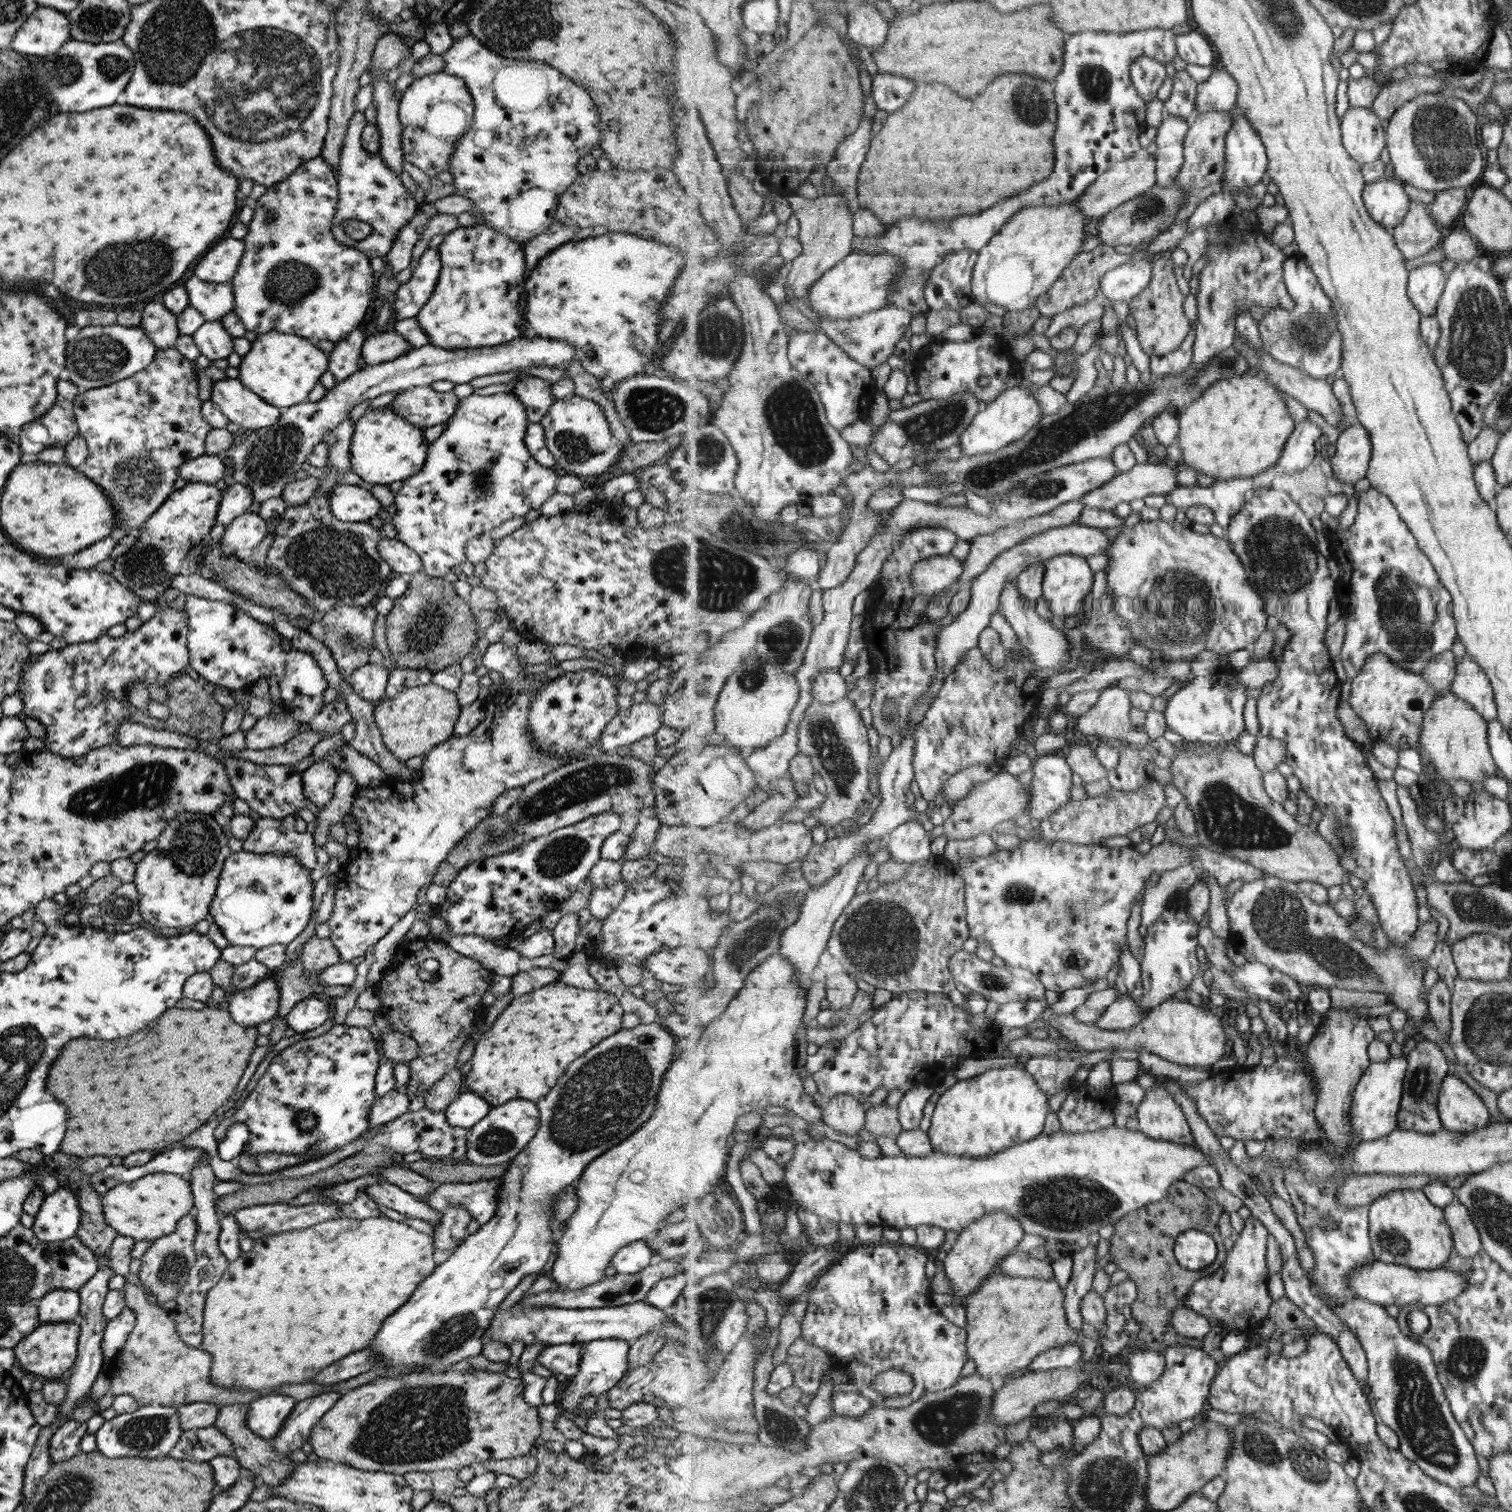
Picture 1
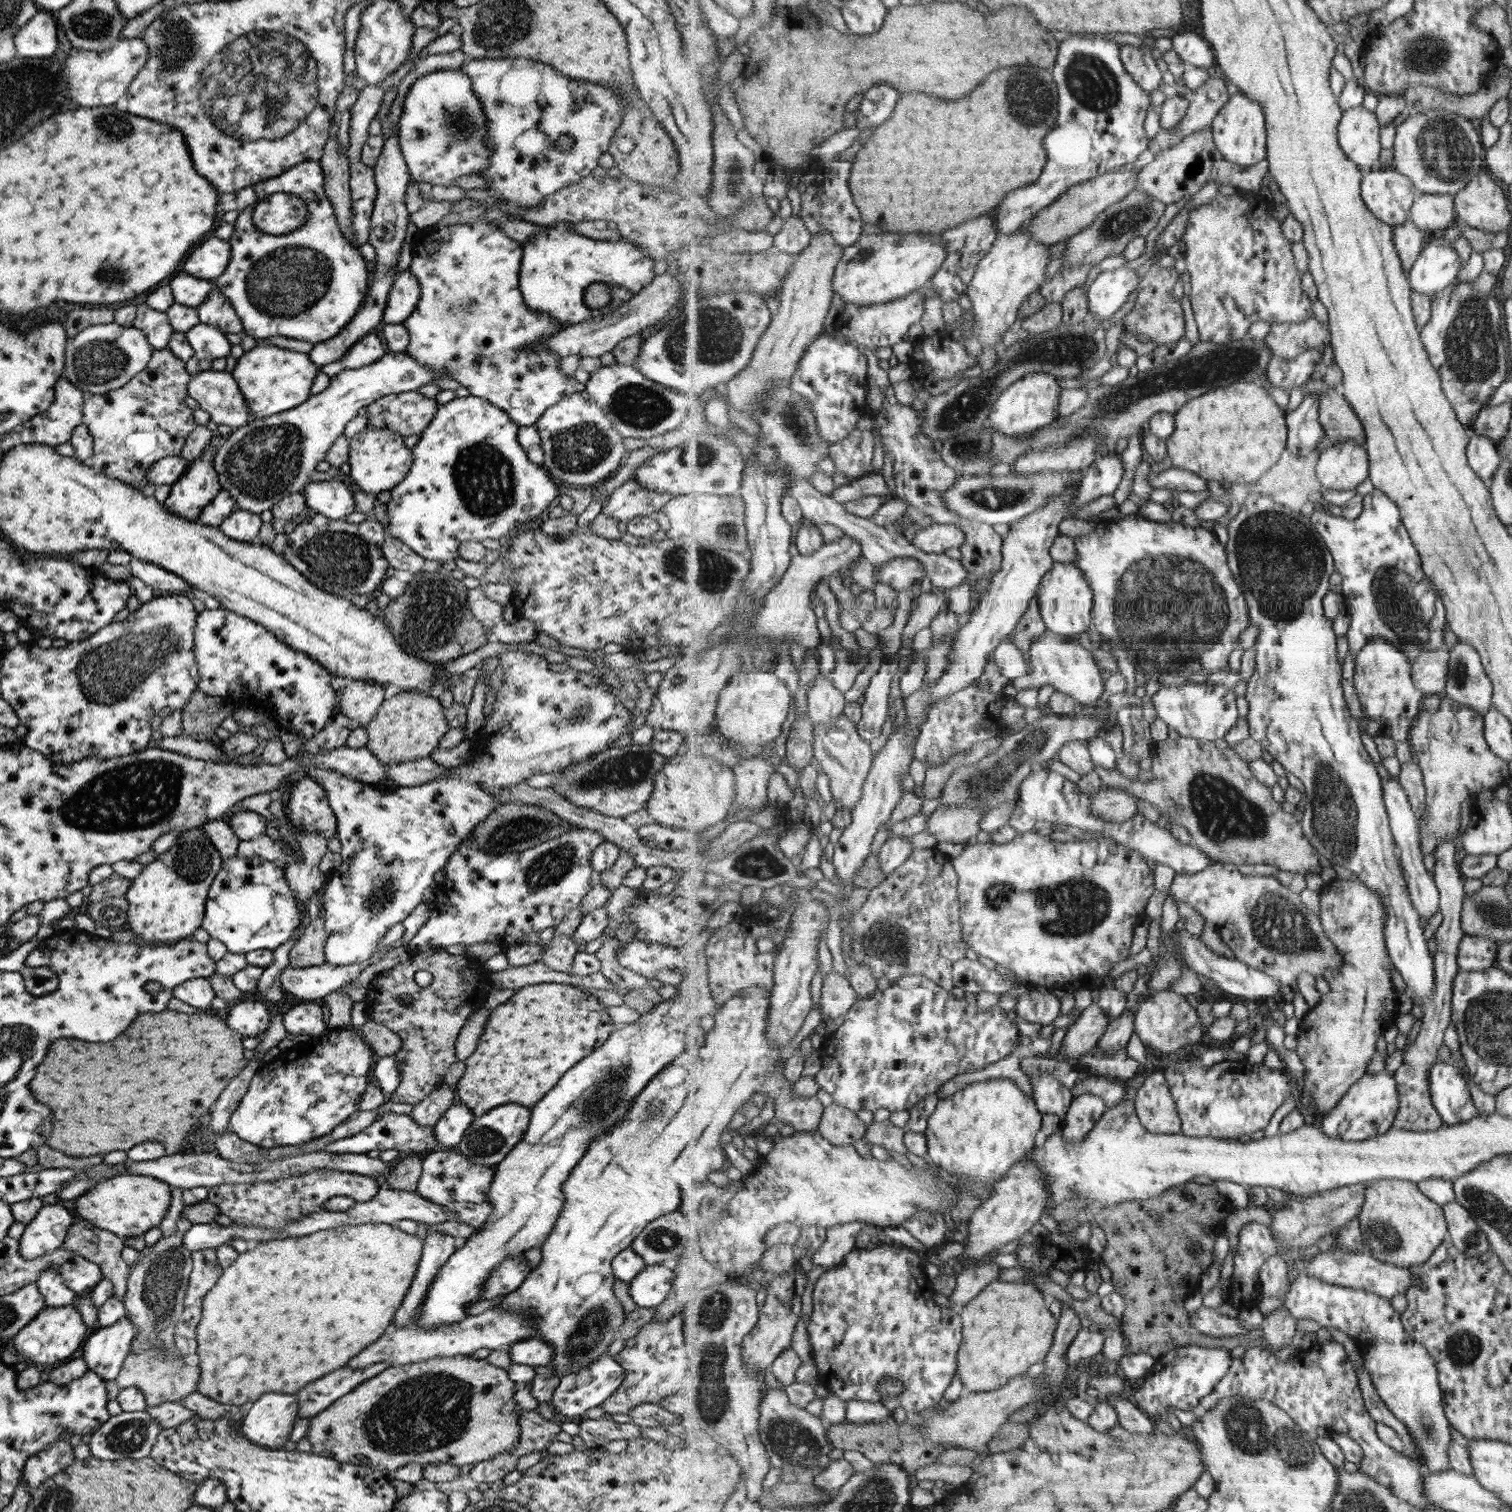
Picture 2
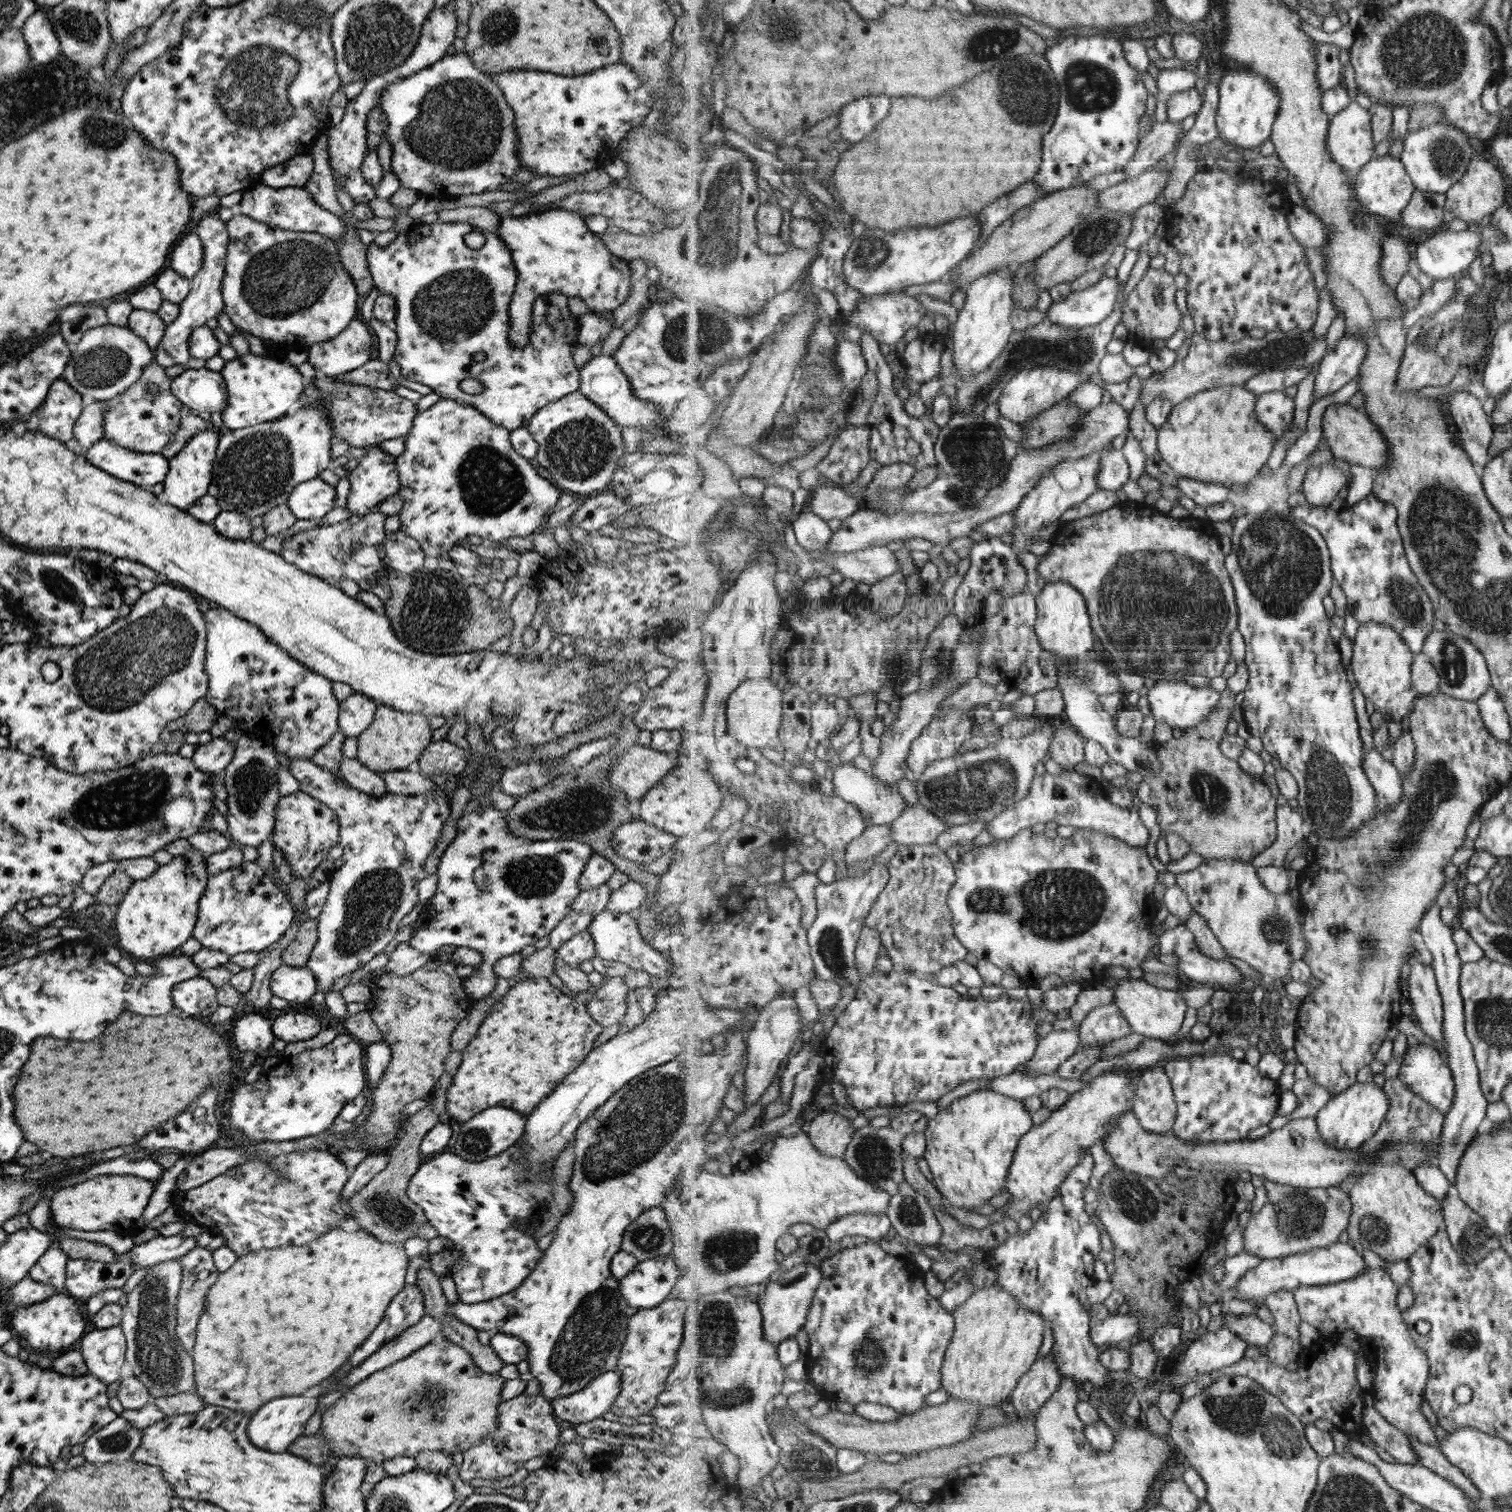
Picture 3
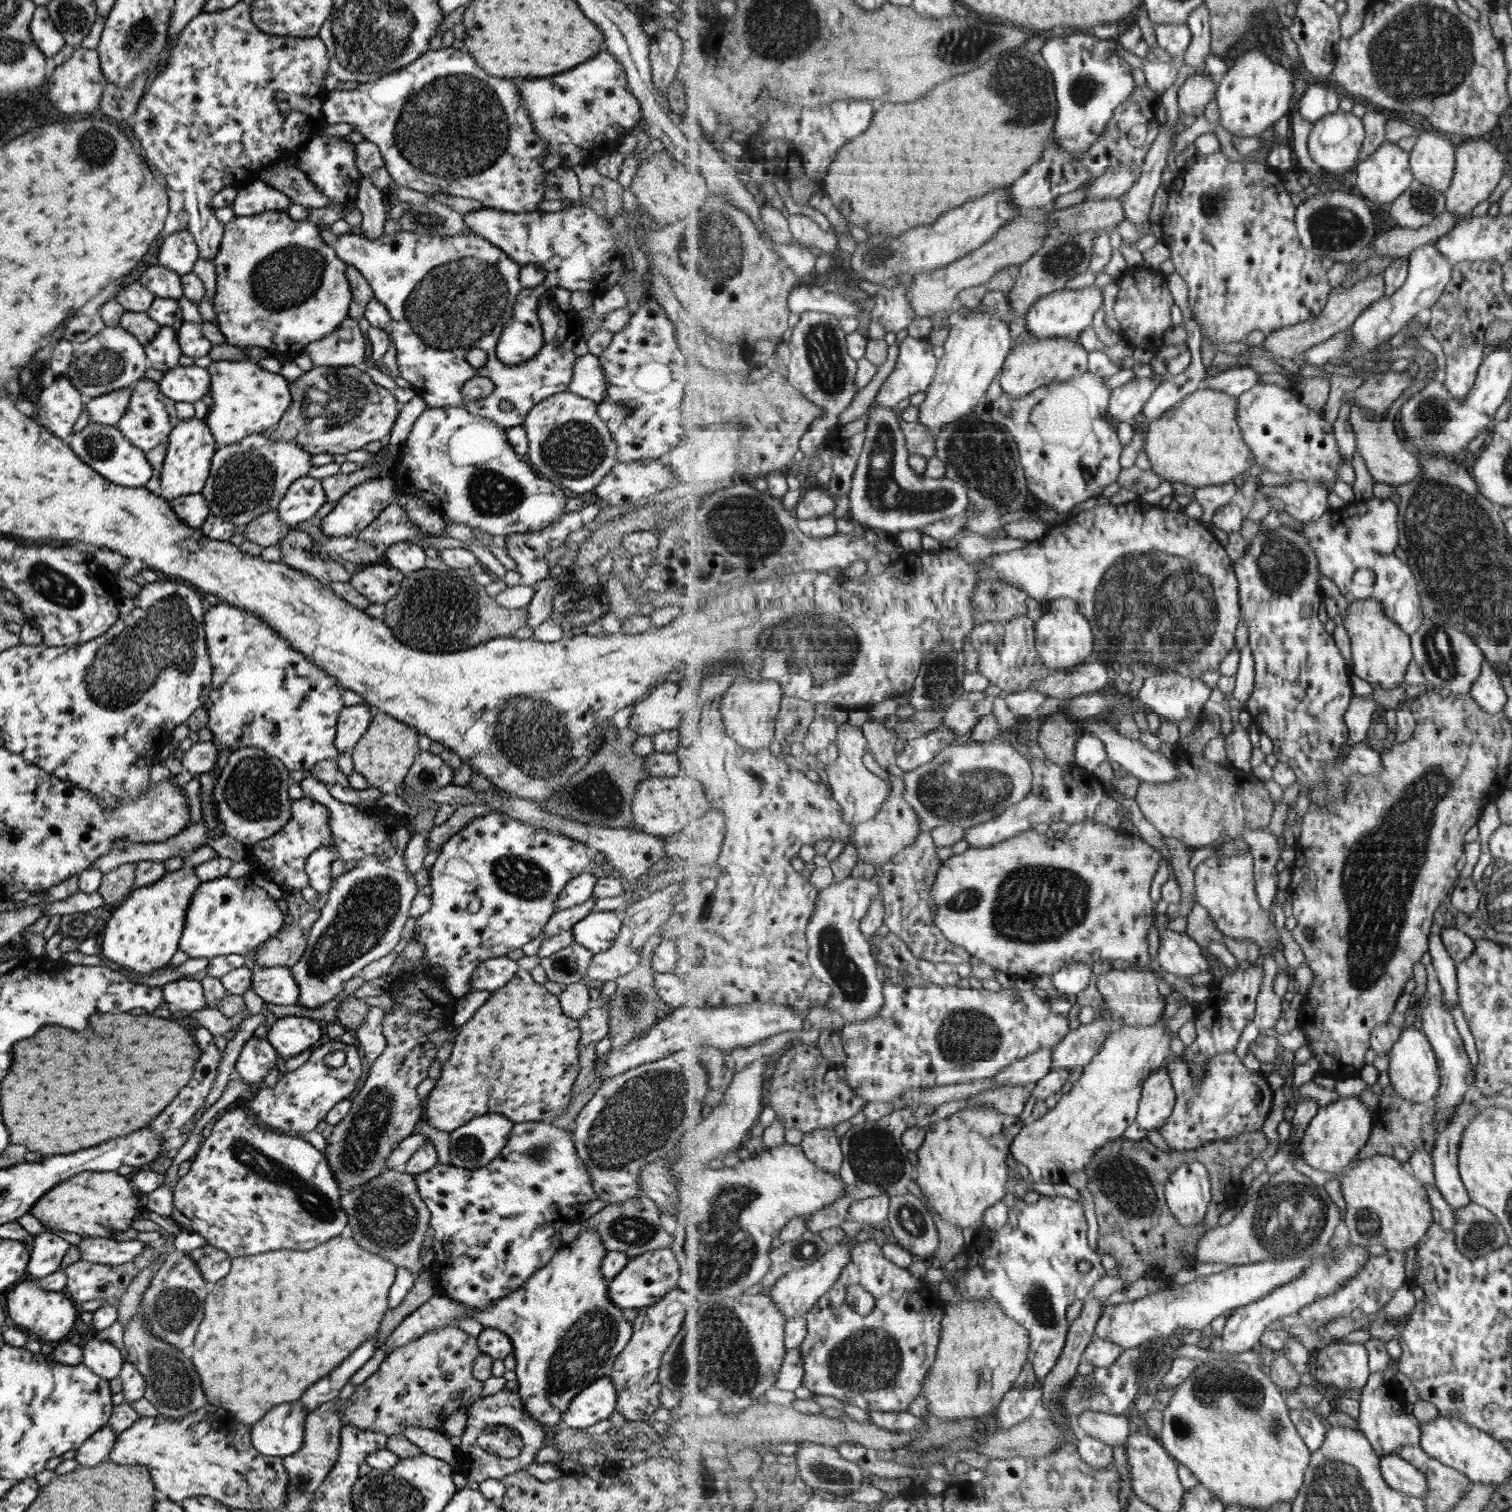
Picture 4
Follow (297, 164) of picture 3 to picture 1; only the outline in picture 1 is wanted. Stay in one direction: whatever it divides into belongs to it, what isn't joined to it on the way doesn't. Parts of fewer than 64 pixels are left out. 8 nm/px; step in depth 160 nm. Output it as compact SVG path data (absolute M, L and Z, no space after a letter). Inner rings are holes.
M320 156L312 158L303 164L300 164L289 176L283 178L278 183L266 187L263 196L257 198L251 205L253 214L251 221L247 224L247 234L243 240L243 254L237 263L236 271L230 280L230 287L233 293L232 311L239 317L241 324L247 332L255 332L256 336L264 332L277 331L283 334L289 333L295 336L313 340L329 340L336 343L338 340L345 338L353 329L359 328L361 322L367 322L372 306L372 298L374 293L375 272L369 266L369 259L360 251L353 248L347 248L343 244L333 240L330 231L331 221L336 211L338 201L338 188L336 183L335 172L329 164Z

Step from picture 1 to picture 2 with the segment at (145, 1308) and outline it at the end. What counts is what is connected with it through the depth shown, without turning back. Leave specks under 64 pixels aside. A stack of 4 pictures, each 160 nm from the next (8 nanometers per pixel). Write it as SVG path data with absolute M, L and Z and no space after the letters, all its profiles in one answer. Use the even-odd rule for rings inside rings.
M79 1218L67 1229L61 1247L94 1262L104 1278L110 1280L112 1296L121 1301L125 1296L129 1274L128 1266L121 1259L122 1241L116 1234L95 1228ZM156 1343L143 1352L129 1352L114 1381L119 1390L138 1388L143 1393L147 1407L157 1406L163 1402L179 1402L181 1398L195 1391L199 1376L198 1364L186 1366L183 1364L183 1358L184 1355L179 1352L168 1352Z

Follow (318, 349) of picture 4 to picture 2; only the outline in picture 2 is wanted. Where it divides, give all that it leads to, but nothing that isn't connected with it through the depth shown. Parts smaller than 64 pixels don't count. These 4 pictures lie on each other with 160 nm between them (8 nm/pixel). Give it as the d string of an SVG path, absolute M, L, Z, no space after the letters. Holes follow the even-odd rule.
M371 332L354 342L353 346L347 348L337 360L321 365L320 370L331 378L342 370L353 370L373 364L384 354L385 350L381 347L379 338L377 338L375 332Z

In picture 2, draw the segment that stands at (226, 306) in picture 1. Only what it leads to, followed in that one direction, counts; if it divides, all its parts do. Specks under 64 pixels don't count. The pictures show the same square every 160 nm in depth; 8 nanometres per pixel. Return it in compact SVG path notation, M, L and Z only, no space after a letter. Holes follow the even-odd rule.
M179 273L170 278L168 287L175 303L194 308L206 299L215 284L213 281L203 280L187 273Z

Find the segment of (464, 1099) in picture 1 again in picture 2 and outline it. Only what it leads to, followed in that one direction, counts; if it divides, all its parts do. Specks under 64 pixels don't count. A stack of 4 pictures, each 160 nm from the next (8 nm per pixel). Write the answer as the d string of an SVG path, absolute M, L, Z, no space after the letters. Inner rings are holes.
M454 1102L432 1126L434 1139L440 1146L455 1146L474 1118L467 1106Z

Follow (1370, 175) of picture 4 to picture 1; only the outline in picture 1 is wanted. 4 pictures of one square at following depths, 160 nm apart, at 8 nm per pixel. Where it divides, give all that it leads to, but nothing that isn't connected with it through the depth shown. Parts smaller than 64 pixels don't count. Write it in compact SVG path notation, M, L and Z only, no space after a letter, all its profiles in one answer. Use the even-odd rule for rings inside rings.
M1382 176L1369 183L1364 191L1364 201L1371 216L1392 233L1406 219L1412 203L1403 183L1396 176Z

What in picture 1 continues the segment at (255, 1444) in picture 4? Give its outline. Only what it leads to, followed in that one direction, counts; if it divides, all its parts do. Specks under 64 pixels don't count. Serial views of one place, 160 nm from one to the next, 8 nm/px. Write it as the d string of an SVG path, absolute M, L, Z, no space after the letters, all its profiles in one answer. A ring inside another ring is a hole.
M261 1394L248 1404L245 1418L247 1429L257 1437L270 1441L277 1435L296 1401L283 1394Z

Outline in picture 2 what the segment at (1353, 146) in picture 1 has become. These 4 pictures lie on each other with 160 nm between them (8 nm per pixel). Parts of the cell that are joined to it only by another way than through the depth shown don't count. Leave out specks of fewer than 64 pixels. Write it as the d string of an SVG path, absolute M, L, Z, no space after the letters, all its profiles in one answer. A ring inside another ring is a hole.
M1359 106L1344 112L1338 126L1338 141L1346 152L1349 160L1355 161L1364 174L1379 166L1379 152L1381 152L1381 124L1377 122L1377 116L1371 110Z

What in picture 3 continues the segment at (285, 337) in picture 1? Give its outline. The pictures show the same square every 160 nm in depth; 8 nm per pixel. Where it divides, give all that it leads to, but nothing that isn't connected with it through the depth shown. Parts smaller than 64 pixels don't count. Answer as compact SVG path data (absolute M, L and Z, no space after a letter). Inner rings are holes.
M251 353L236 356L225 361L218 373L225 381L227 391L226 405L220 412L221 422L229 431L279 418L287 412L291 404L297 402L304 389L301 375L296 367L279 355L270 358Z

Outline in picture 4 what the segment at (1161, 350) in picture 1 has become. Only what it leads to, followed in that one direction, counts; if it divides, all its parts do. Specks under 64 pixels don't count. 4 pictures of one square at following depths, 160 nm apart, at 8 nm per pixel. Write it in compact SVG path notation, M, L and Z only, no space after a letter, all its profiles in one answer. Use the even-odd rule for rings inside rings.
M1144 267L1127 269L1123 272L1121 292L1115 302L1114 316L1120 323L1126 341L1130 344L1141 338L1149 338L1151 344L1155 344L1155 340L1161 340L1163 332L1174 326L1171 320L1171 306L1175 300L1166 288L1166 277L1159 271Z

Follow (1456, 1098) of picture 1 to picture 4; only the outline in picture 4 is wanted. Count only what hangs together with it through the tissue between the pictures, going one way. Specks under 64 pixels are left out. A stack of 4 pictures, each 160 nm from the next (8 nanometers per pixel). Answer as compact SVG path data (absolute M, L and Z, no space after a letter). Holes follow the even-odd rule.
M1415 1026L1403 1029L1398 1041L1387 1053L1391 1061L1388 1070L1390 1087L1395 1089L1399 1096L1415 1103L1433 1103L1441 1090L1442 1074L1436 1052L1423 1029L1415 1028Z

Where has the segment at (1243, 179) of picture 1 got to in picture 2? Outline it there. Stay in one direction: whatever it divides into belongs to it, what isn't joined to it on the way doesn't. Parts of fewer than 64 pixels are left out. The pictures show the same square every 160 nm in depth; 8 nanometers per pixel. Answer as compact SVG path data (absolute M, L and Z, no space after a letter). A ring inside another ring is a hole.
M1231 86L1231 100L1221 108L1219 116L1212 122L1212 131L1217 148L1224 157L1241 167L1257 164L1268 156L1268 130L1266 113L1257 100L1249 100L1247 94L1237 87Z

